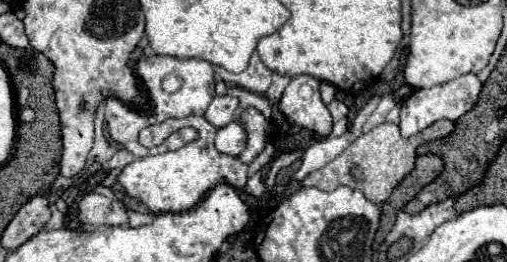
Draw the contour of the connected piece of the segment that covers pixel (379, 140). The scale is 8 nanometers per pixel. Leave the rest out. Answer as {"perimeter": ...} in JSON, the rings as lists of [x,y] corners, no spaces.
{"perimeter":[[[439,120],[439,122],[431,124],[429,128],[425,128],[423,132],[419,132],[411,138],[403,138],[397,124],[383,122],[383,124],[375,126],[373,130],[361,134],[355,142],[351,142],[345,148],[343,154],[339,154],[333,162],[325,164],[323,168],[311,172],[301,184],[303,186],[315,186],[321,190],[335,190],[337,186],[349,186],[349,188],[361,190],[367,200],[381,204],[389,198],[393,188],[413,170],[417,146],[423,142],[431,142],[435,138],[445,138],[447,134],[451,134],[451,130],[453,130],[451,120]]]}

